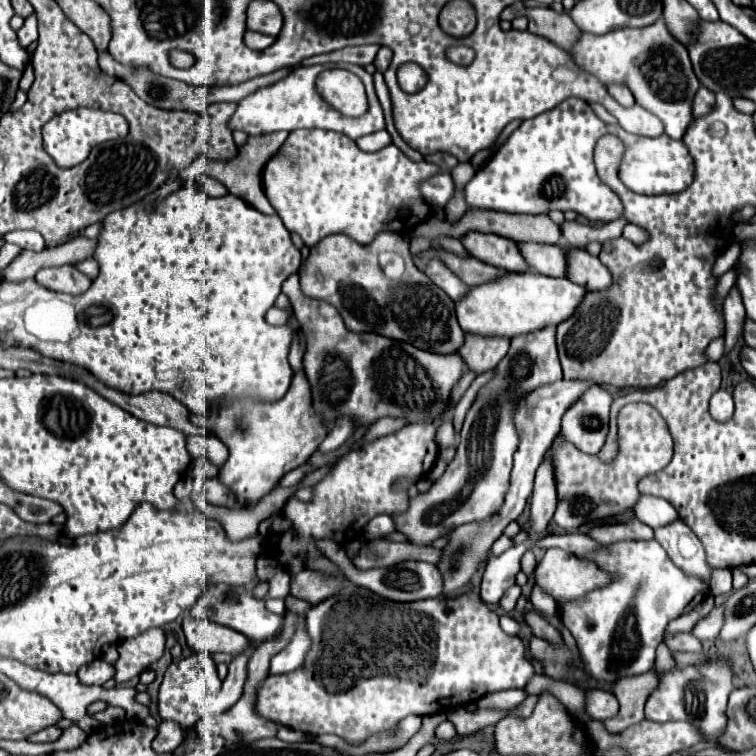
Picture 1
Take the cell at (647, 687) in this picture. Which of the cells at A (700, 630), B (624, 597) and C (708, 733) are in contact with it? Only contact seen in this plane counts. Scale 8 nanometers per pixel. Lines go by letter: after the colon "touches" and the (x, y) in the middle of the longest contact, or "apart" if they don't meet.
A: apart
B: touches (633, 676)
C: touches (649, 696)

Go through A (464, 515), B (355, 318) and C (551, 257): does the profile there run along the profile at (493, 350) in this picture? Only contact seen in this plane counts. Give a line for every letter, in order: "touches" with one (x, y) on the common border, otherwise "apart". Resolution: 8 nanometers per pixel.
A: touches (504, 355)
B: touches (463, 343)
C: apart

